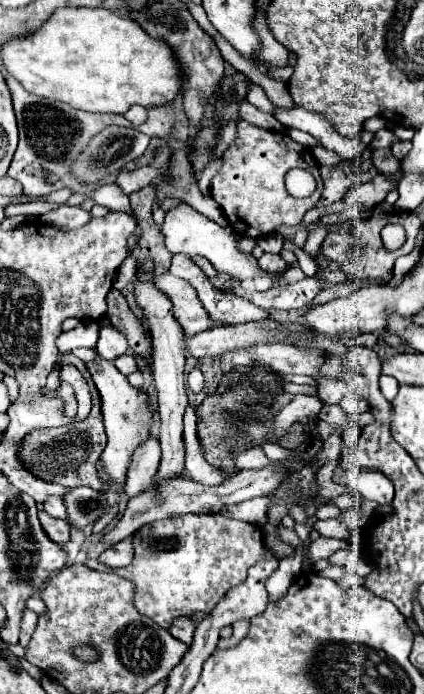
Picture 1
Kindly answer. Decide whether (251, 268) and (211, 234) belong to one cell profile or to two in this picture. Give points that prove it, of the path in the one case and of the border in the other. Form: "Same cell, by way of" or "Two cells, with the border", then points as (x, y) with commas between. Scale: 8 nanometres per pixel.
Same cell, by way of (228, 255)

